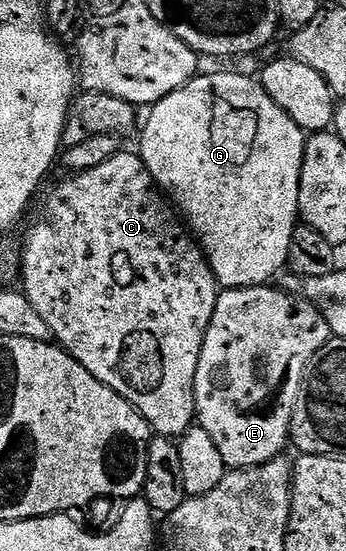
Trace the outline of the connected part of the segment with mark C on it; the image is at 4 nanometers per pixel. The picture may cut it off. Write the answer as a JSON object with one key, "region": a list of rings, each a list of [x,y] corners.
{"region":[[[123,151],[111,155],[109,159],[102,161],[102,165],[88,171],[69,174],[65,183],[60,183],[53,189],[52,196],[48,199],[48,220],[38,224],[29,233],[28,240],[23,240],[22,243],[22,290],[30,305],[38,309],[38,317],[42,317],[42,321],[46,321],[46,325],[52,330],[52,339],[59,346],[75,357],[91,375],[98,377],[98,381],[130,401],[130,405],[136,407],[136,412],[145,419],[156,435],[179,437],[193,426],[196,419],[198,361],[208,326],[214,317],[218,284],[215,273],[204,258],[204,252],[200,250],[195,238],[182,226],[177,212],[166,202],[160,188],[152,180],[152,174],[146,169],[144,160],[139,154],[132,152],[131,155],[130,152]]]}

